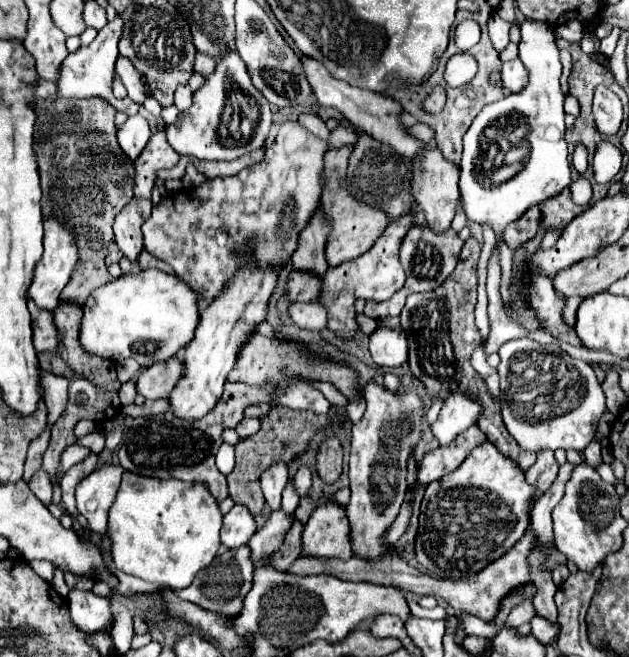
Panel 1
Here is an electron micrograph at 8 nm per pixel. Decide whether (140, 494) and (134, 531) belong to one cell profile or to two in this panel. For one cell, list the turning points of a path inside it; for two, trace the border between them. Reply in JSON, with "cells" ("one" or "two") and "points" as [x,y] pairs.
{"cells":"one","points":[[138,531]]}

